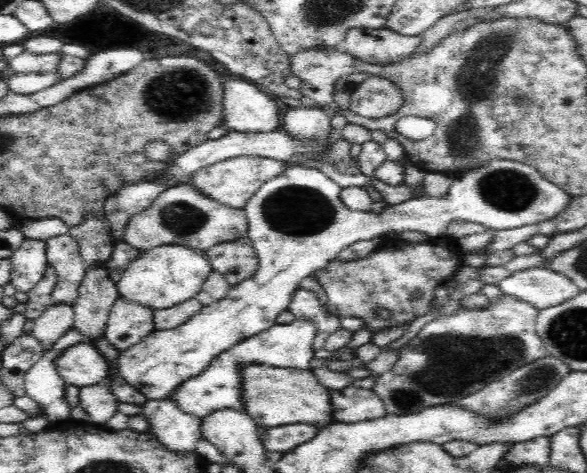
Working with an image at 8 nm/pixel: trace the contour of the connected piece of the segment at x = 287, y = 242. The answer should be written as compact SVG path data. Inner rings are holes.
M489 160L485 166L455 173L453 184L446 195L413 197L401 204L387 205L382 213L353 211L347 208L340 197L341 189L337 182L323 172L301 165L287 166L279 176L265 181L243 209L248 217L248 238L253 242L254 250L258 255L257 273L248 280L233 285L225 298L202 307L181 326L169 330L154 330L143 338L141 343L121 351L117 360L119 377L139 389L148 400L169 399L169 396L177 390L177 386L205 372L223 352L248 339L249 336L255 336L275 325L277 317L288 310L293 294L301 288L301 281L313 276L330 261L338 259L345 248L349 248L359 240L382 238L389 232L407 234L411 230L422 232L429 238L438 238L446 235L449 224L464 221L475 222L495 231L522 228L557 218L571 202L571 195L568 192L545 180L536 168L515 160Z

